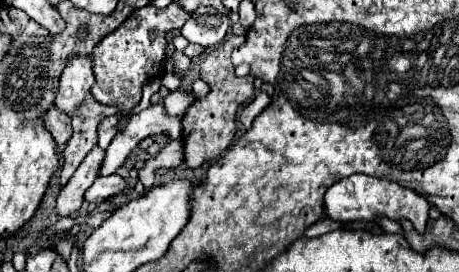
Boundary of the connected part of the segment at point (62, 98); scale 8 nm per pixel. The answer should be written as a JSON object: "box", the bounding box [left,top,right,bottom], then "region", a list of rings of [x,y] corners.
{"box":[55,57,95,115],"region":[[[75,57],[67,63],[67,67],[61,73],[61,81],[57,87],[55,107],[67,115],[71,115],[89,95],[91,87],[95,83],[93,71],[91,71],[91,57]]]}

